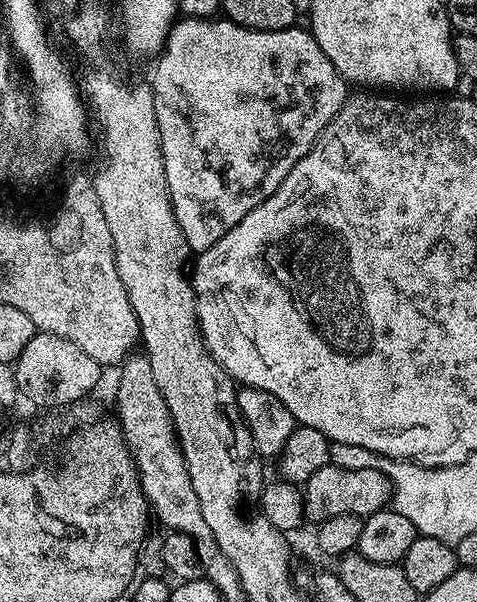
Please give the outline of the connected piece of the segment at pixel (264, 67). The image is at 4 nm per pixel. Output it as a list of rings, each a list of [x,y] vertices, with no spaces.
[[[225,17],[213,19],[187,19],[179,18],[171,27],[166,43],[157,56],[158,64],[154,67],[152,90],[154,92],[154,109],[156,111],[156,125],[160,135],[160,149],[164,159],[164,177],[168,181],[168,193],[172,201],[172,209],[176,221],[186,238],[187,248],[191,252],[201,253],[208,250],[224,233],[228,233],[252,209],[256,209],[268,197],[280,189],[284,177],[294,168],[312,149],[312,145],[320,137],[320,133],[340,113],[340,109],[348,98],[348,84],[338,70],[324,57],[324,49],[316,42],[309,30],[302,31],[298,25],[284,28],[282,31],[260,32],[256,29],[244,28]]]

